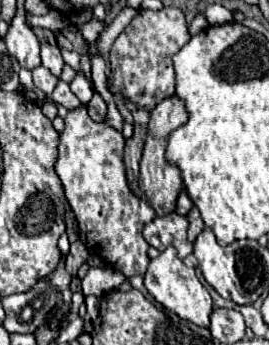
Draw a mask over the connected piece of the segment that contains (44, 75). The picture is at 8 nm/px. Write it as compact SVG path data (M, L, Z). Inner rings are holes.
M35 67L33 69L33 85L39 89L39 91L43 91L45 95L51 95L51 91L55 89L55 85L57 85L57 77L55 75L51 75L51 71L49 69L45 69L45 67Z

